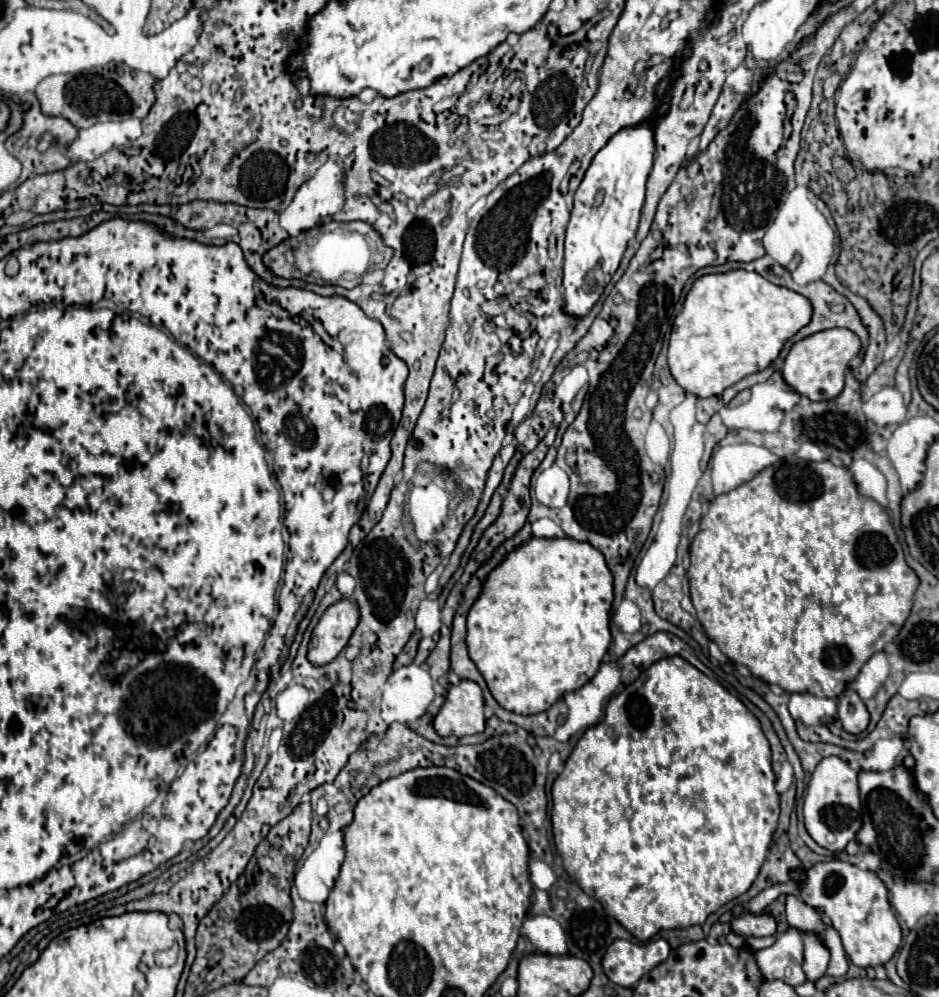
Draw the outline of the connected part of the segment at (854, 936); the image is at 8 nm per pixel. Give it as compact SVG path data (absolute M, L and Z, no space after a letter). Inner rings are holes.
M838 859L816 863L814 867L808 869L806 877L800 883L790 881L786 885L770 887L768 893L762 891L758 897L750 899L744 911L760 913L768 903L772 903L782 893L800 897L806 905L812 905L824 917L828 917L834 929L838 931L838 935L842 937L846 955L858 967L878 967L888 963L902 943L902 929L890 907L888 889L876 873L860 871L856 865L850 865Z

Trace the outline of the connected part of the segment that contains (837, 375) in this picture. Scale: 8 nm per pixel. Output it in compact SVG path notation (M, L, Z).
M826 329L826 333L814 333L814 337L806 337L792 345L782 367L782 377L794 391L812 401L834 399L842 393L848 365L860 349L860 339L856 333L850 333L850 329Z

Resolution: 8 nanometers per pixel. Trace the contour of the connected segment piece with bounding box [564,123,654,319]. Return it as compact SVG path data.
M644 123L618 131L596 153L574 195L564 255L564 313L570 317L582 319L588 315L616 273L628 241L636 235L644 205L644 187L652 169L650 147L654 147L650 125Z

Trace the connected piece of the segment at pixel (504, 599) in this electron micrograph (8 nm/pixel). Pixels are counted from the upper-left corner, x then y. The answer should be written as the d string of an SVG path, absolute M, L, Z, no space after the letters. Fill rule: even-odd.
M532 537L528 543L514 549L484 581L484 589L482 589L480 597L476 599L476 603L472 605L470 613L468 613L466 643L468 643L470 659L478 665L480 673L486 677L490 693L494 695L494 699L504 709L508 709L512 713L522 713L522 715L542 713L542 711L550 709L550 705L554 705L558 699L562 699L564 693L584 687L598 673L602 657L606 655L606 651L612 643L612 633L610 633L612 601L614 601L614 577L612 577L610 569L606 567L606 561L604 561L602 553L598 553L598 549L594 549L590 543L580 543L580 541L574 541L570 537L564 537L564 539L536 539L536 537Z

